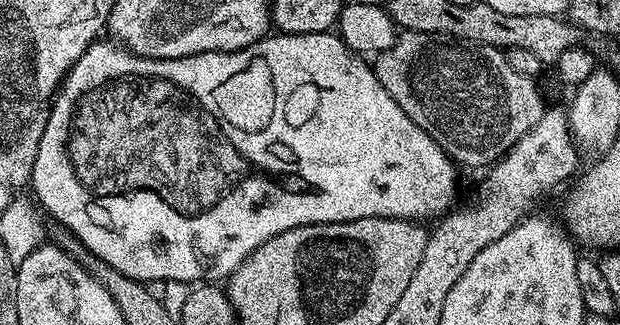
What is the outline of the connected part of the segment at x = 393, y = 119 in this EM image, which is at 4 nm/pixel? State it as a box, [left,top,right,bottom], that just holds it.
[31,30,458,286]

